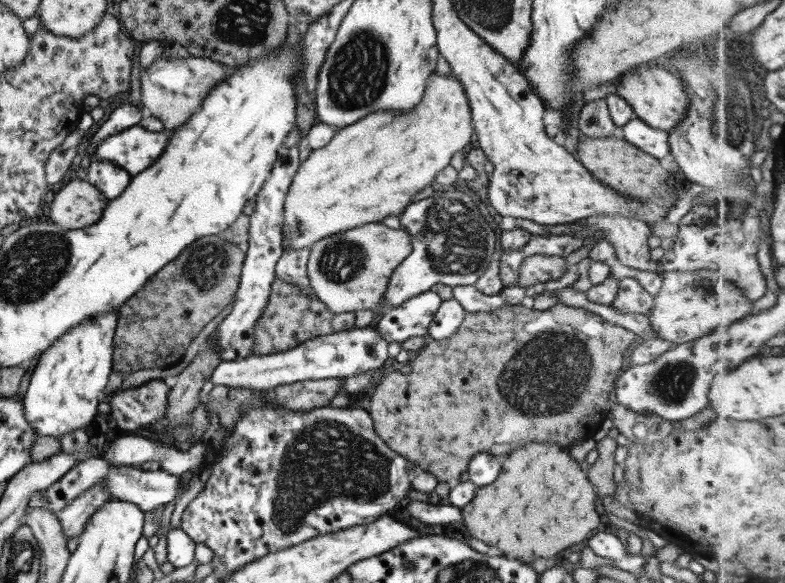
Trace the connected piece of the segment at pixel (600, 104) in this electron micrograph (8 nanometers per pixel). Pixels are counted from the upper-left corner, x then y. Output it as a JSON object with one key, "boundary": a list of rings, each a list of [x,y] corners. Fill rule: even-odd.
{"boundary":[[[596,99],[586,102],[577,112],[577,130],[580,136],[609,137],[617,135],[618,128],[613,125],[609,117],[608,109],[604,99]]]}

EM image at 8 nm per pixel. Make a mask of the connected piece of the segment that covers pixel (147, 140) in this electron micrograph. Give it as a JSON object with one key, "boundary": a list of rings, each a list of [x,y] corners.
{"boundary":[[[139,125],[102,138],[91,157],[106,160],[126,170],[132,177],[156,161],[170,137],[165,130],[151,132]]]}

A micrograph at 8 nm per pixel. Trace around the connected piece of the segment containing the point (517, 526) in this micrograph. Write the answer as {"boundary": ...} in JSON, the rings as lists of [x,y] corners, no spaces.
{"boundary":[[[548,442],[525,443],[507,454],[497,480],[477,487],[471,502],[460,508],[467,534],[526,564],[593,536],[604,522],[599,497],[583,472],[583,464],[579,468],[569,456],[567,448]]]}

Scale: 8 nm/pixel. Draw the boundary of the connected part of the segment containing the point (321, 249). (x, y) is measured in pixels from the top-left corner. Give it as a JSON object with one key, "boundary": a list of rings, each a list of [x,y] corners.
{"boundary":[[[381,222],[367,223],[337,234],[317,239],[309,248],[306,273],[312,294],[333,314],[354,313],[357,310],[376,312],[382,304],[391,273],[411,253],[409,235],[401,228],[388,228]]]}

